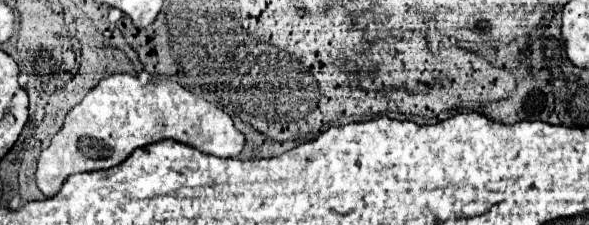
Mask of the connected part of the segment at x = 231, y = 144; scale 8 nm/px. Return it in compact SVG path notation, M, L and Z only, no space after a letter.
M114 73L106 79L100 79L96 87L92 87L80 103L76 103L64 117L62 129L54 135L52 143L42 151L36 171L36 183L38 189L44 193L44 197L56 195L60 191L62 183L72 173L82 171L94 171L94 169L108 169L118 163L122 163L134 149L162 141L162 139L176 139L182 143L188 143L196 147L202 153L216 155L216 157L236 157L240 155L244 147L244 135L234 127L232 117L224 113L220 107L196 97L188 89L184 89L176 81L150 81L146 85L140 85L136 77Z

